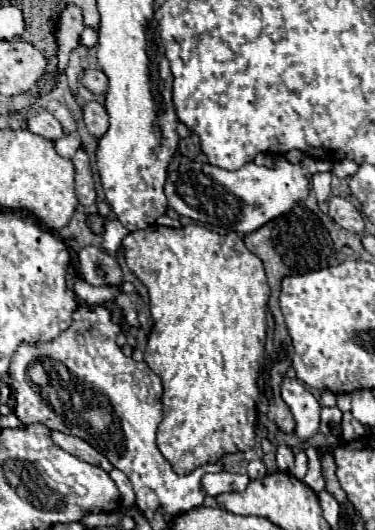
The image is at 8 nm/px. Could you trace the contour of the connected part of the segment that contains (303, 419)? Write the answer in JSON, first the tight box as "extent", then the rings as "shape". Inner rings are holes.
{"extent":[282,379,320,441],"shape":[[[296,379],[282,381],[282,399],[290,407],[296,425],[312,425],[312,427],[296,427],[296,435],[306,441],[306,437],[314,435],[320,426],[320,403],[318,399],[306,389],[304,383]]]}

